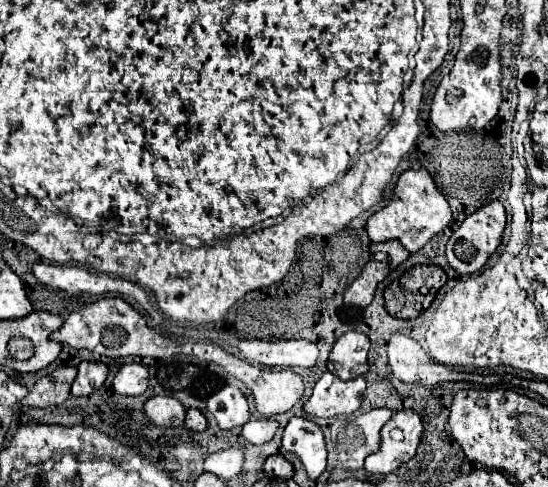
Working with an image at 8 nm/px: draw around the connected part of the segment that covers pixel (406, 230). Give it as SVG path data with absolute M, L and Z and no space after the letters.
M407 169L399 175L395 191L389 203L373 213L367 221L367 233L371 241L389 241L397 239L405 245L407 251L419 251L435 233L445 229L451 221L451 209L445 197L435 189L435 183L427 169Z

